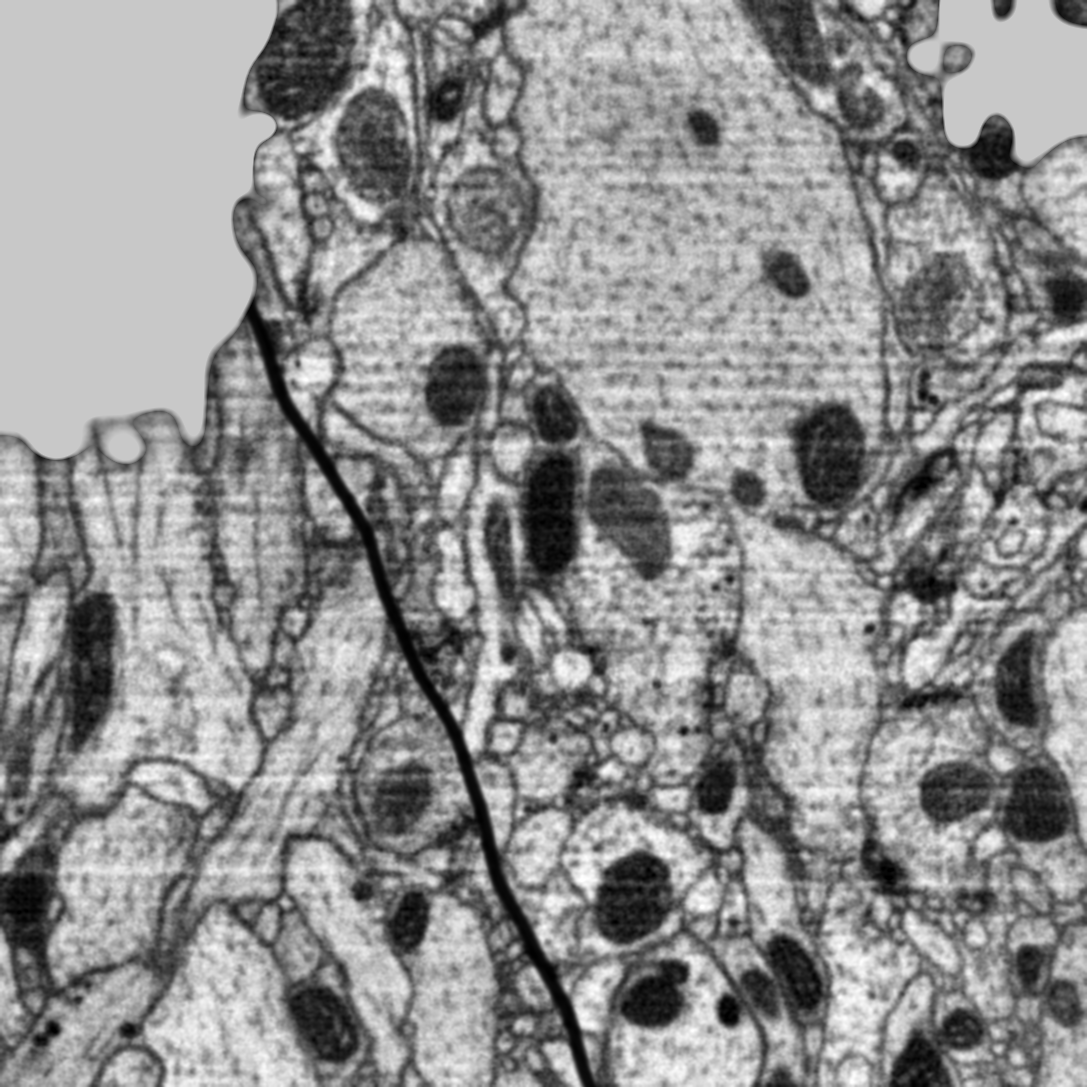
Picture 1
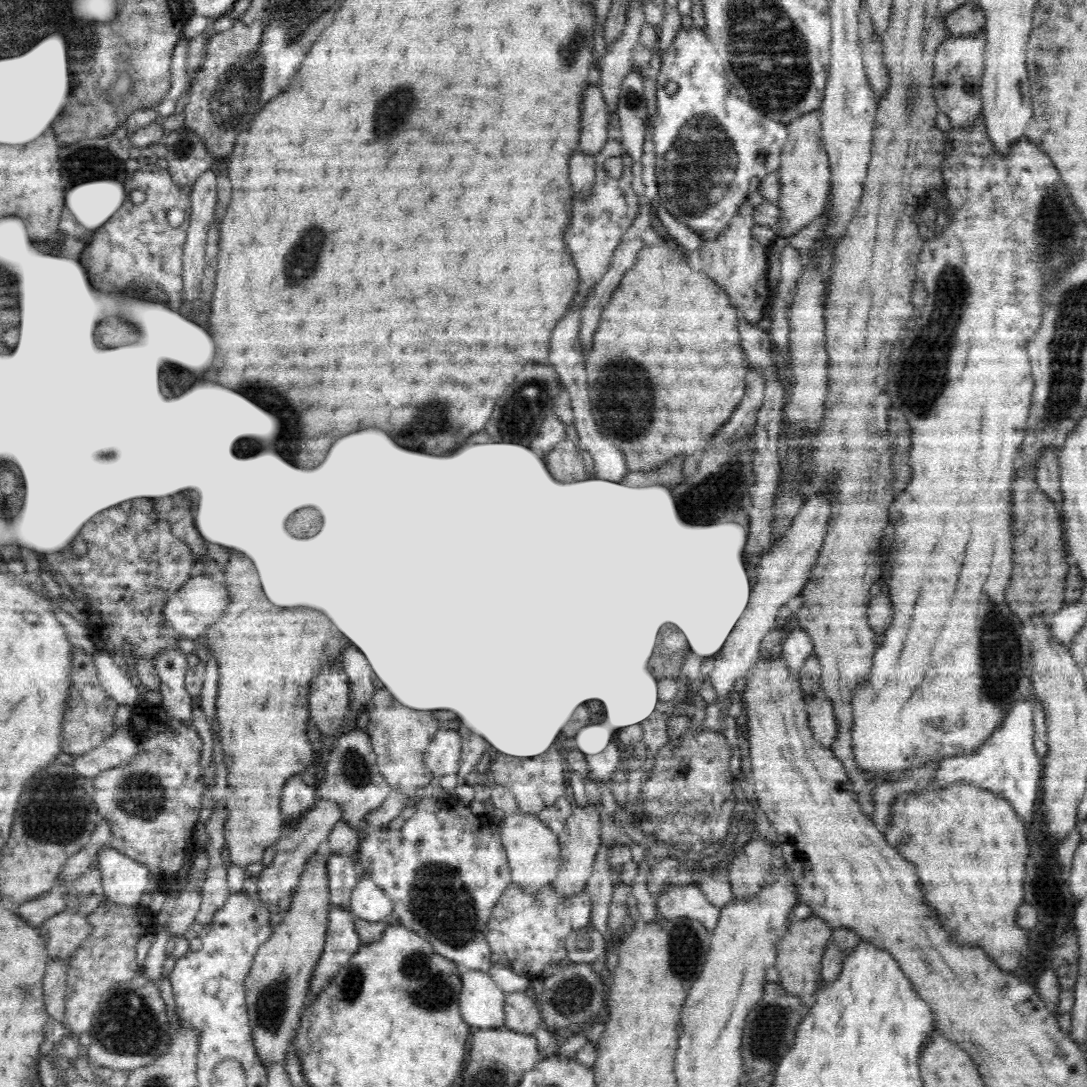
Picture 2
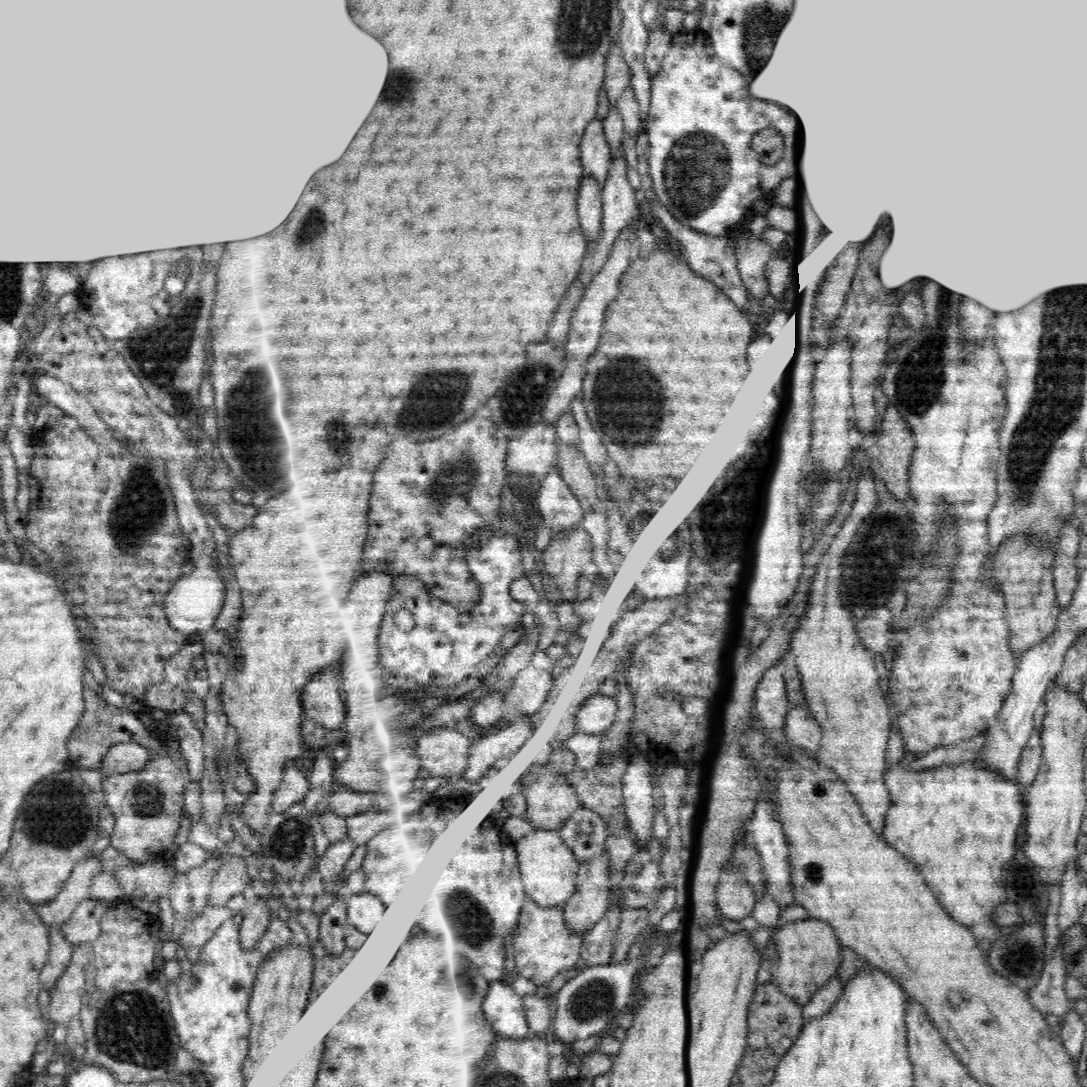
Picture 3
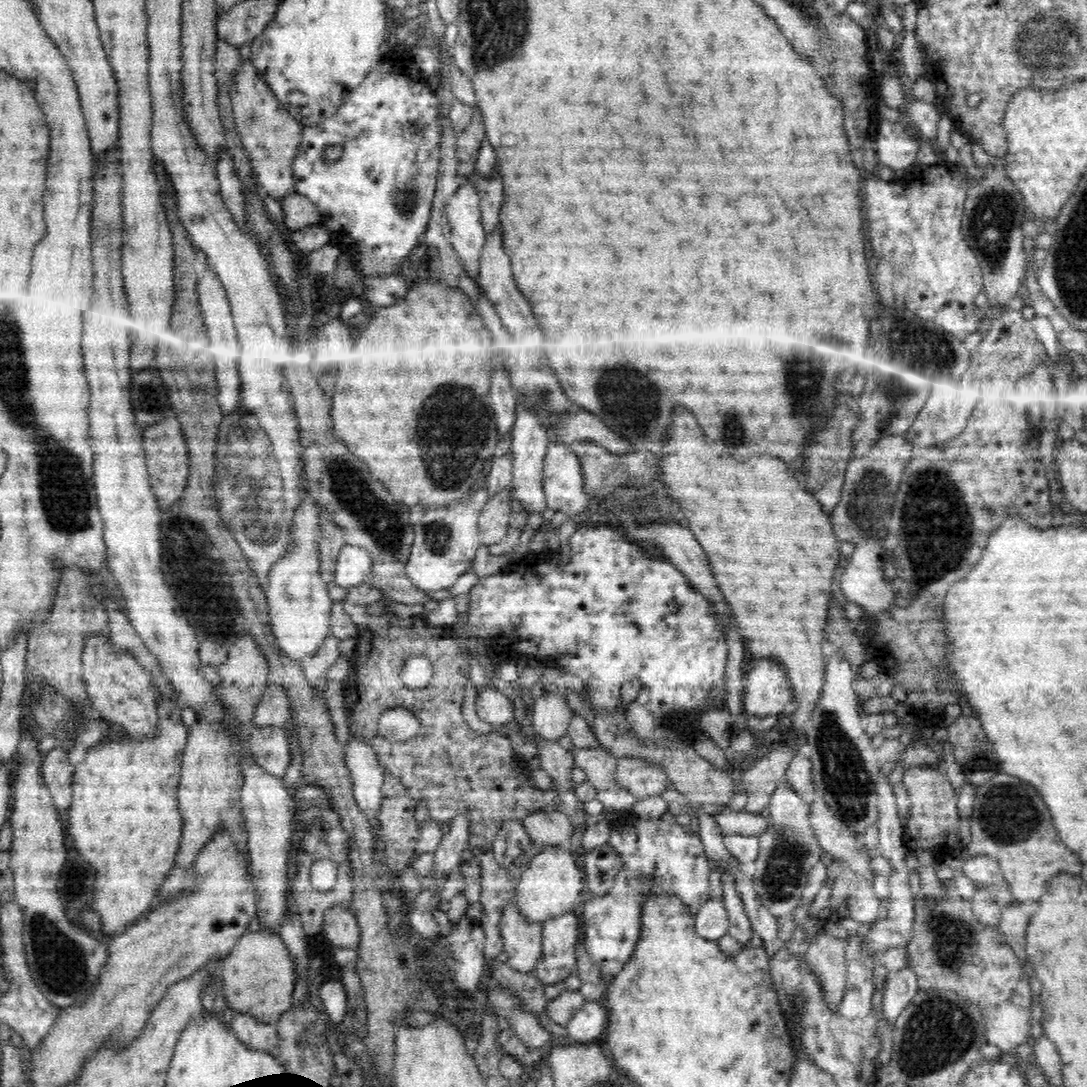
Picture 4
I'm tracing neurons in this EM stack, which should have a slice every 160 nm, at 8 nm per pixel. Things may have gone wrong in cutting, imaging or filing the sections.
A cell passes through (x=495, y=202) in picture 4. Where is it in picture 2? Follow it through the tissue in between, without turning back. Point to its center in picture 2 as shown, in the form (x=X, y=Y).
(x=594, y=112)

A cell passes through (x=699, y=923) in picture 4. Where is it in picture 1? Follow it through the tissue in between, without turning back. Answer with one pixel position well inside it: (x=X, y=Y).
(x=703, y=898)

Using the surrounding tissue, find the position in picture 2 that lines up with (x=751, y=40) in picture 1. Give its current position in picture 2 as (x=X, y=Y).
(x=332, y=39)

